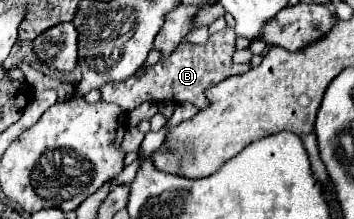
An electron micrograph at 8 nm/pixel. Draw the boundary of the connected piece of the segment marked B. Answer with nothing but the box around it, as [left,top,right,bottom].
[100,27,250,111]

